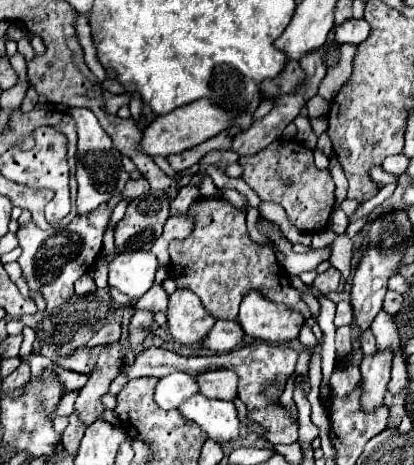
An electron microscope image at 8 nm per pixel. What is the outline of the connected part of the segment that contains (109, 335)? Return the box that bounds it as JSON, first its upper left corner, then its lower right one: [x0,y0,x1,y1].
[88,322,120,346]

